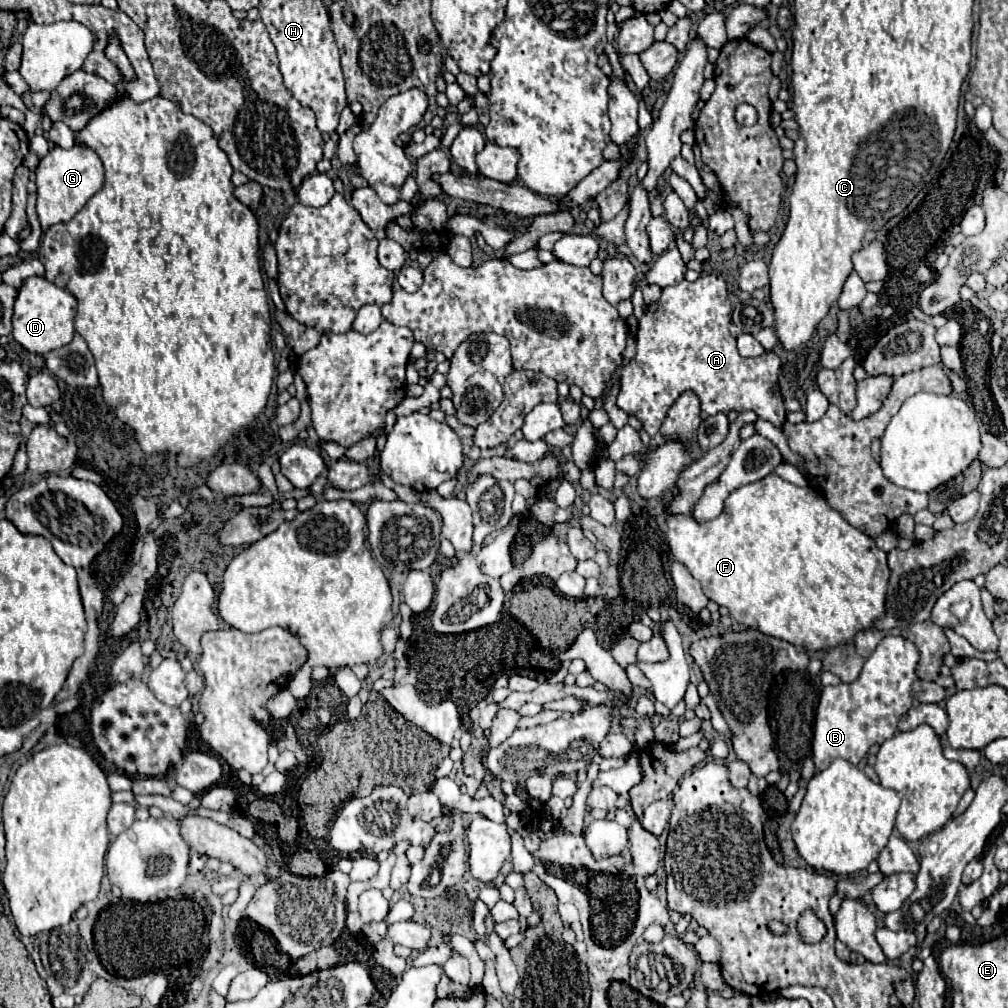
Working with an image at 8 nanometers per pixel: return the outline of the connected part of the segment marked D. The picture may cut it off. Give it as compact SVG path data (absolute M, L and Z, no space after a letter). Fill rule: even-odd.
M33 276L27 278L25 284L19 288L15 300L15 314L13 314L13 338L25 350L33 354L47 354L49 350L67 346L73 340L73 320L75 320L77 300L67 290L57 288L53 282Z

